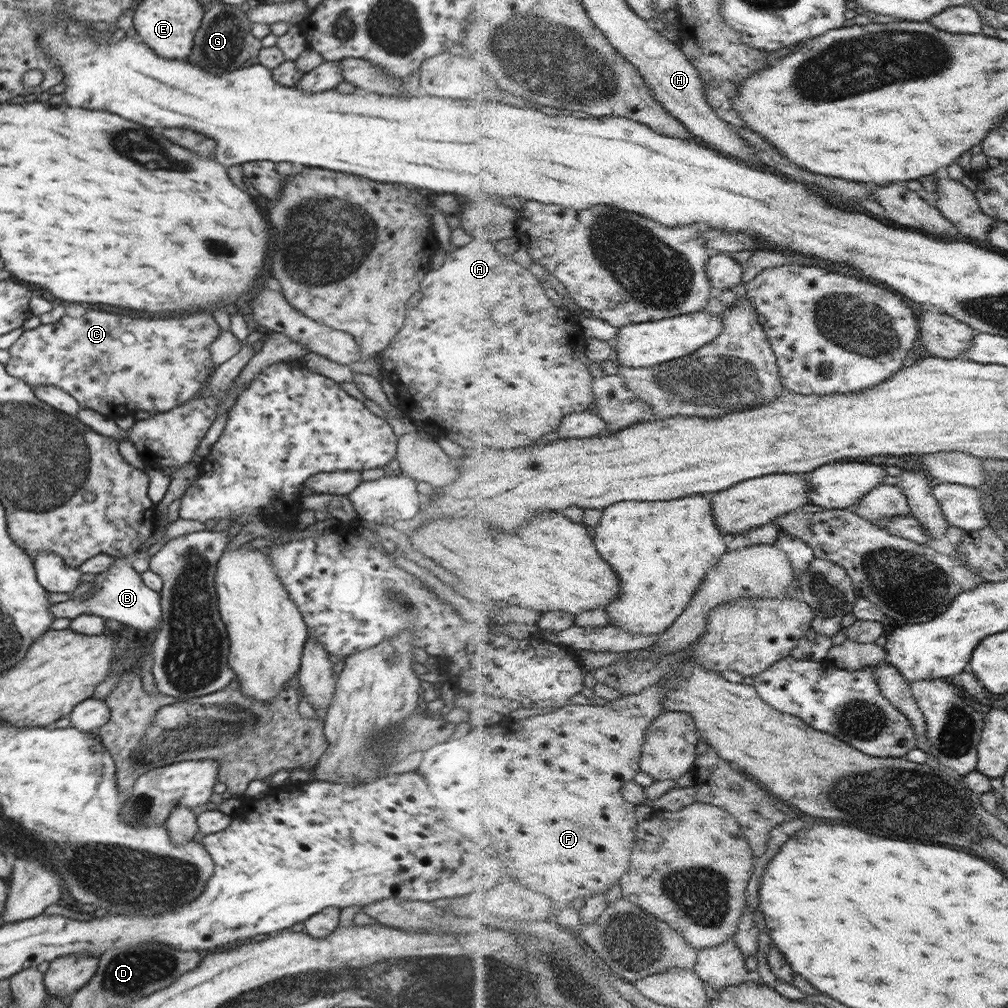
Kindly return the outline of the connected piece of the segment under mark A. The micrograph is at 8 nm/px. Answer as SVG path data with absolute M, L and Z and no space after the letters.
M477 236L466 246L447 253L440 268L428 270L421 280L419 292L423 293L422 300L416 307L407 310L406 321L398 335L380 353L382 356L380 369L396 388L399 398L397 407L403 416L415 422L419 429L428 431L434 439L442 437L450 440L457 451L464 448L468 450L494 447L512 449L520 446L529 448L542 436L558 432L566 416L589 410L596 403L594 390L596 378L590 372L592 362L588 358L588 337L580 324L580 315L565 309L546 283L539 279L531 268L516 262L512 258L510 246L501 244L493 237Z

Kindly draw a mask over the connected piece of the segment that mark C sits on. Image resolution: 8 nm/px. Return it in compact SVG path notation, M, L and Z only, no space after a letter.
M92 310L92 312L69 312L60 318L55 324L42 324L34 330L28 330L16 340L7 350L9 352L9 360L5 365L8 375L20 380L26 380L35 390L38 386L55 386L61 388L64 392L73 396L79 404L80 408L92 408L103 414L108 419L133 414L138 410L156 410L157 412L166 412L171 408L176 408L182 404L186 404L195 397L201 395L204 390L209 376L214 372L216 366L212 363L212 354L210 352L211 344L222 334L221 328L212 318L210 314L204 312L196 312L196 314L184 314L184 316L168 316L168 318L130 318L130 316L120 316L120 314L111 314L110 312L100 312L100 310Z

